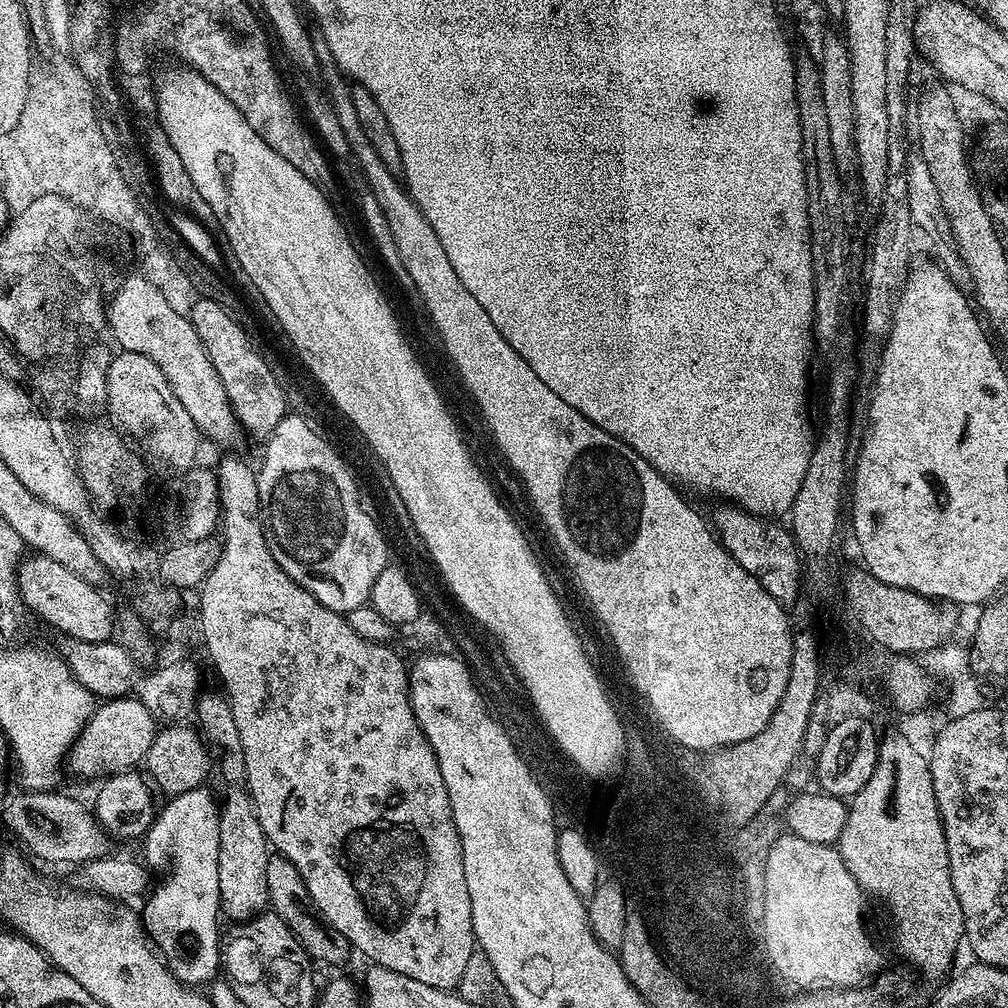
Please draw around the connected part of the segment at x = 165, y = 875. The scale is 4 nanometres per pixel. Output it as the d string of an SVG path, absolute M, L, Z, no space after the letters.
M201 786L171 797L169 804L157 811L142 837L143 863L156 876L160 875L160 885L151 889L144 912L142 908L144 931L168 969L189 986L207 985L217 979L222 968L218 884L221 805L206 789Z

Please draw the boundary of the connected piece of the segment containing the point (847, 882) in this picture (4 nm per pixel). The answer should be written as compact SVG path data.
M797 837L795 839L780 839L780 846L774 847L771 851L772 859L768 866L768 901L767 901L767 952L773 961L776 961L776 968L784 976L791 977L791 980L800 990L823 990L825 988L854 988L857 985L863 985L866 978L864 975L871 970L872 964L868 961L868 955L872 952L872 944L868 941L868 936L864 933L864 900L865 893L861 892L854 874L846 870L846 862L842 862L839 851L831 844L819 844L818 842L806 841L805 838Z

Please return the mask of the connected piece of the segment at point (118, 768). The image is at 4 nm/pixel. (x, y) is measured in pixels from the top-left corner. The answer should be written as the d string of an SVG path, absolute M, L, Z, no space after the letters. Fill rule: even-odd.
M133 695L118 696L115 699L105 699L97 707L89 721L86 722L85 728L81 730L80 736L73 742L72 748L69 749L66 757L66 768L76 776L85 776L86 779L92 780L95 776L107 778L116 775L117 772L126 772L137 767L145 759L147 752L150 750L152 739L158 731L158 721L156 717L150 714L150 710Z

